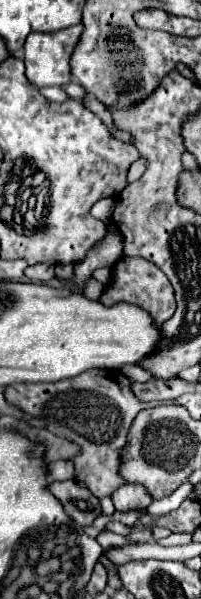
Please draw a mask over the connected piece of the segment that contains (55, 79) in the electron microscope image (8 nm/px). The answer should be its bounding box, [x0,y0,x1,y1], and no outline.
[25,24,83,88]

